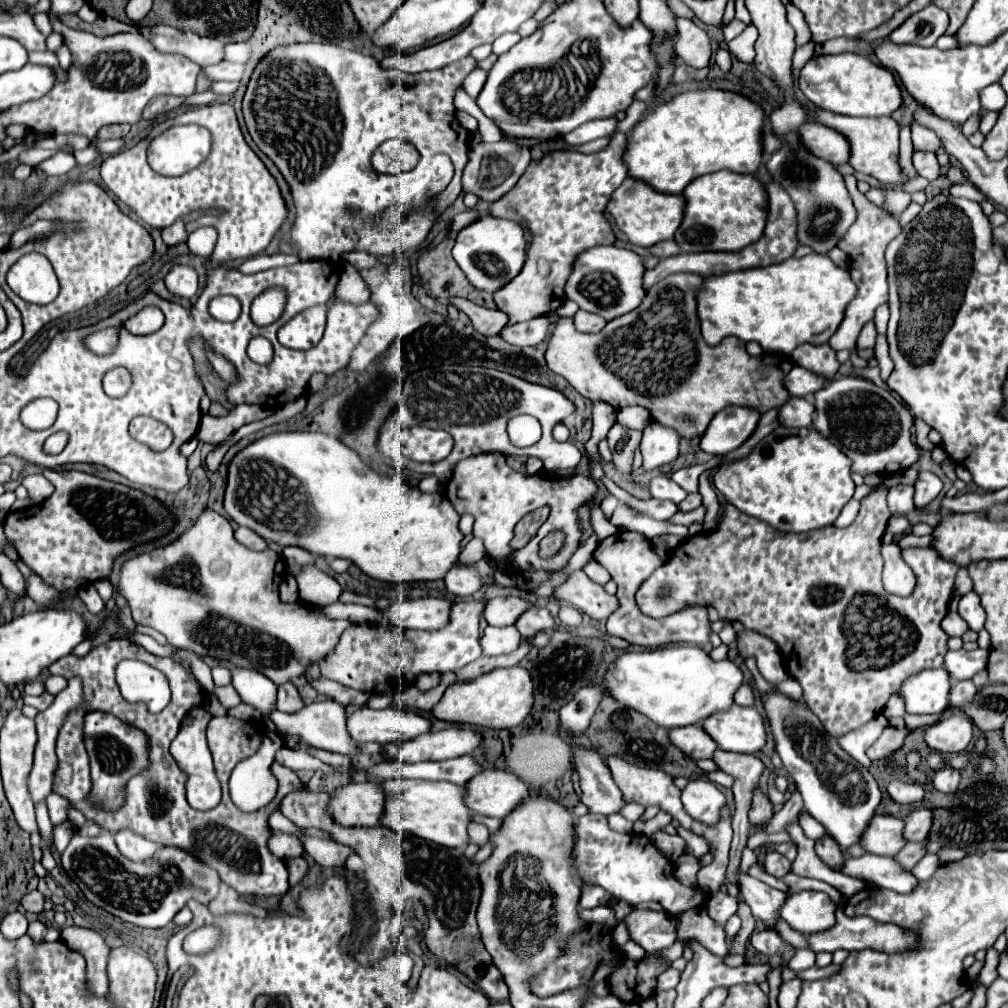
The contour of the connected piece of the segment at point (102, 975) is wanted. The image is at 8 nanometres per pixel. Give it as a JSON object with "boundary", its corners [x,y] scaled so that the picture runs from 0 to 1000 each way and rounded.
{"boundary":[[[63,919],[60,925],[60,933],[85,950],[85,972],[91,986],[105,988],[107,986],[105,954],[109,940],[105,938],[101,927],[81,919]]]}

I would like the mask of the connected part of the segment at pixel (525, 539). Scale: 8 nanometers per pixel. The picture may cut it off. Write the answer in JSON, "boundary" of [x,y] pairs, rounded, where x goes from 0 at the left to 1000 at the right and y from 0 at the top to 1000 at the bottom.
{"boundary":[[[538,502],[530,508],[526,508],[524,512],[518,514],[518,518],[512,522],[512,530],[510,530],[510,536],[508,536],[508,544],[518,544],[522,542],[534,528],[534,524],[542,518],[546,510],[546,504],[544,502]]]}

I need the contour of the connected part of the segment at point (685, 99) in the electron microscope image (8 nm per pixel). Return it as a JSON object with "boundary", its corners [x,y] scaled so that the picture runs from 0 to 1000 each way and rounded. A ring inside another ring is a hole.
{"boundary":[[[690,89],[669,95],[645,111],[627,127],[627,133],[619,147],[619,163],[623,175],[637,179],[657,192],[677,192],[677,188],[692,175],[712,169],[724,169],[732,173],[748,173],[756,161],[754,155],[754,129],[758,129],[758,111],[746,99],[718,89]]]}

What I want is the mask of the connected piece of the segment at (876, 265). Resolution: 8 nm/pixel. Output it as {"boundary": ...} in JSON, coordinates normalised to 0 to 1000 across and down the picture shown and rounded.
{"boundary":[[[839,173],[837,181],[839,181],[839,187],[841,187],[843,196],[847,200],[847,206],[849,206],[849,220],[833,236],[831,246],[837,248],[841,252],[841,256],[843,256],[843,272],[845,272],[845,278],[849,280],[849,284],[851,284],[851,294],[841,302],[841,308],[839,308],[837,319],[833,321],[833,327],[829,327],[829,331],[821,339],[827,349],[831,349],[831,347],[847,347],[855,323],[861,317],[867,315],[867,308],[873,302],[881,300],[881,280],[879,280],[877,248],[893,232],[891,218],[887,218],[885,214],[879,214],[877,208],[873,208],[873,204],[867,204],[865,200],[861,200],[857,196],[857,192],[851,190],[849,177],[845,173]]]}

